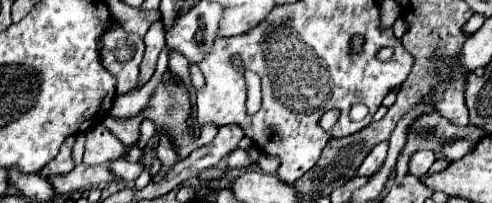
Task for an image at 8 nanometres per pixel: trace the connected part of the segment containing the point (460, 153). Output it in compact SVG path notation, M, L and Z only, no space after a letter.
M458 140L451 146L445 146L443 148L443 156L449 160L449 162L455 162L455 160L461 159L468 152L474 148L474 143L469 140Z

